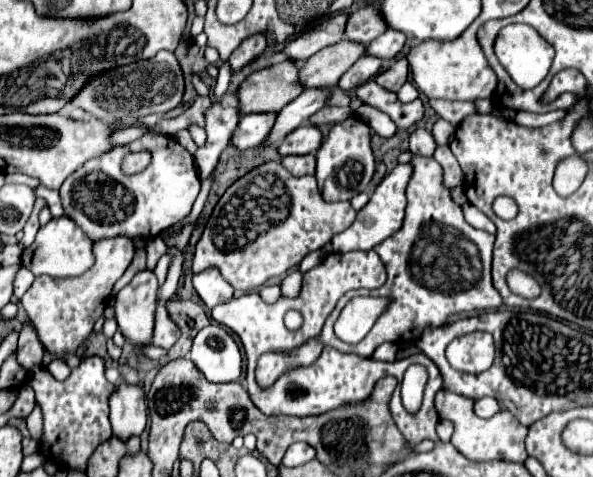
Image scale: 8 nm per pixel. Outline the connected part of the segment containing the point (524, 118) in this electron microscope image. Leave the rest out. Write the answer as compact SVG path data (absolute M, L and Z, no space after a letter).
M555 110L555 112L547 112L547 114L531 114L531 112L515 114L515 122L519 126L527 126L527 128L541 128L541 126L547 126L549 122L559 122L561 118L565 118L563 110Z

